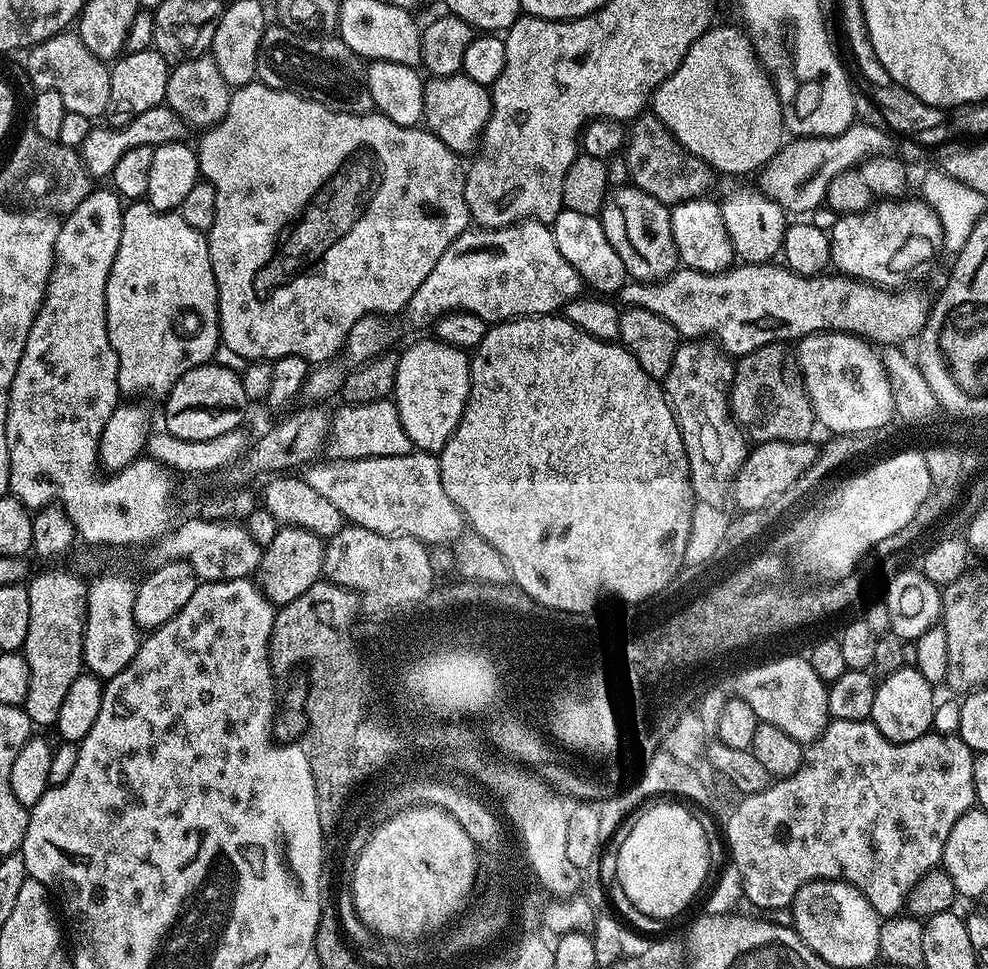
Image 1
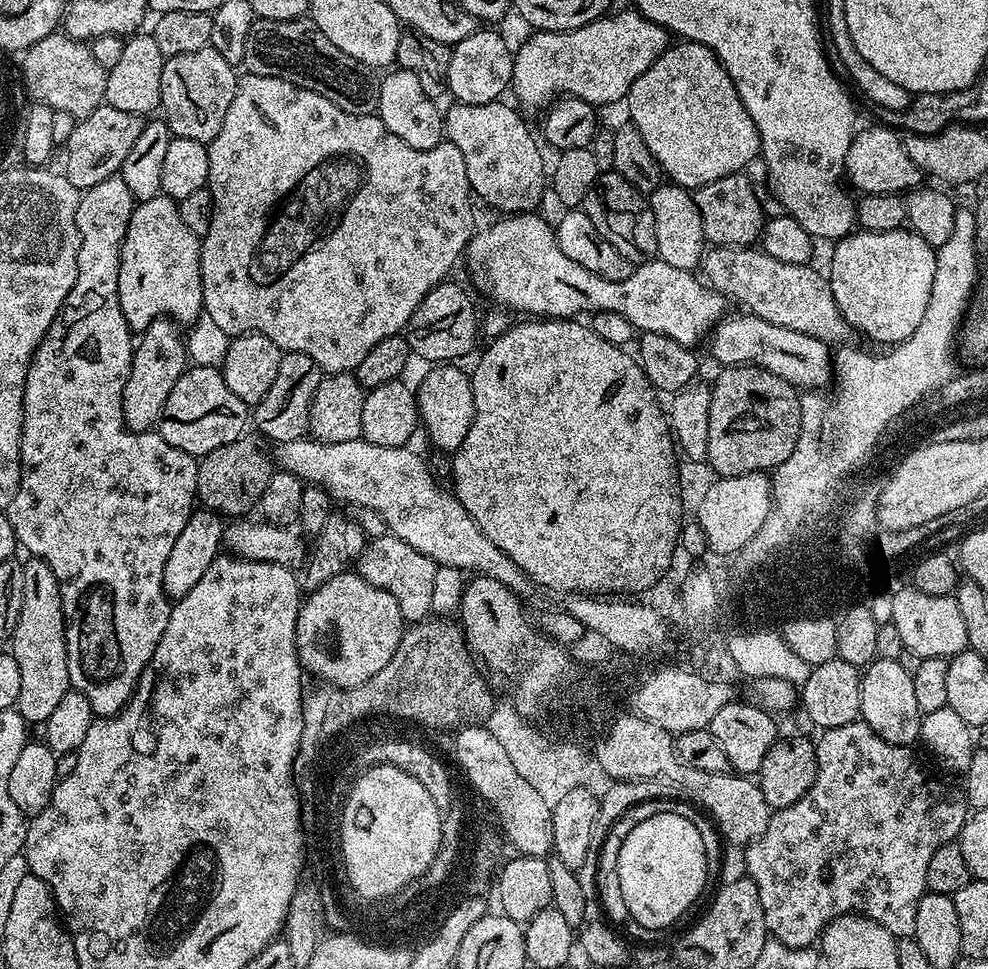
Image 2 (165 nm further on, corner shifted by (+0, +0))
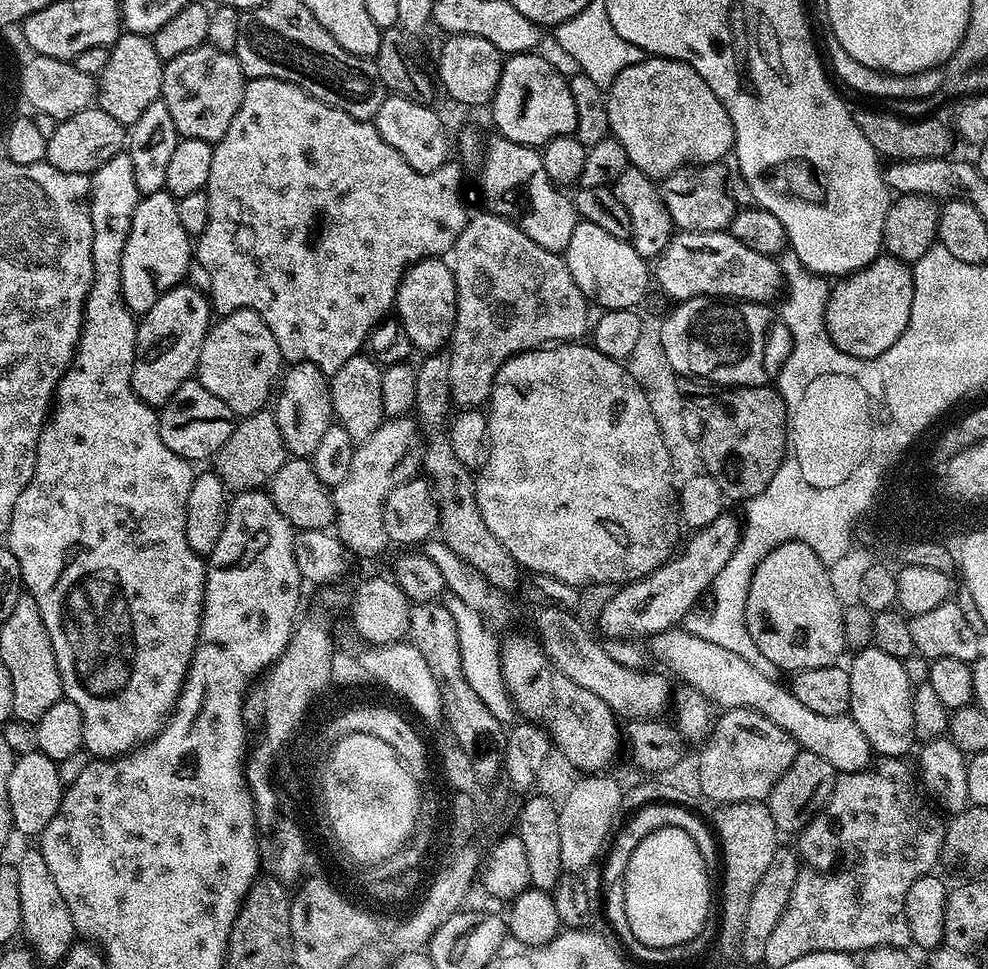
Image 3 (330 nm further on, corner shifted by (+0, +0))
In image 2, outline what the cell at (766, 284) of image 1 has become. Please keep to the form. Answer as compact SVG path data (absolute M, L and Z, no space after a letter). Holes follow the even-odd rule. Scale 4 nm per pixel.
M508 214L497 224L492 224L489 228L484 228L475 233L472 239L469 240L466 247L466 260L468 258L468 272L472 275L472 280L476 283L476 288L480 292L485 292L490 299L493 300L493 305L503 306L505 309L516 312L528 312L529 317L532 318L580 318L585 314L594 312L613 312L614 314L622 314L622 318L626 318L626 322L630 322L640 332L653 332L654 334L666 334L666 338L674 338L674 342L678 342L682 346L690 349L697 347L696 343L703 341L705 337L711 333L712 329L724 319L726 315L726 297L721 292L716 292L713 288L709 288L707 283L695 271L692 270L678 270L678 266L670 266L666 262L662 262L658 258L653 258L643 264L635 265L626 278L621 280L611 280L610 278L602 278L598 274L594 274L590 270L586 270L586 266L578 266L578 262L570 262L570 258L566 258L566 254L562 254L562 246L558 246L558 238L556 237L555 227L540 217L540 214Z

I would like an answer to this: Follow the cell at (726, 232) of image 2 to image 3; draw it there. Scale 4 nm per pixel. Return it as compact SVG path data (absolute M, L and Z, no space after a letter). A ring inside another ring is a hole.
M719 163L685 166L659 181L658 187L673 225L682 232L722 232L731 229L738 203L728 193L728 180Z

